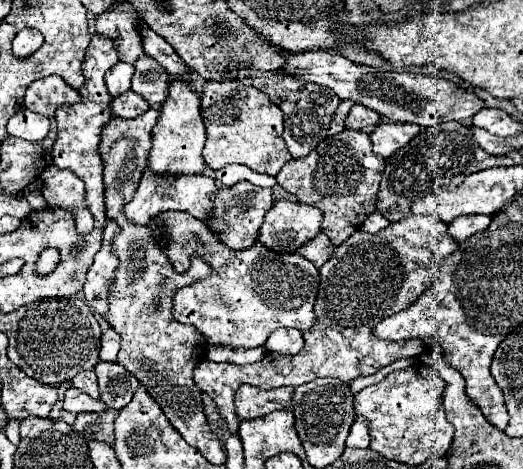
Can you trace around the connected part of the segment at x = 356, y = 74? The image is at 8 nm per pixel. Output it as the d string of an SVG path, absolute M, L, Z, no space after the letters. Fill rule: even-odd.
M311 50L311 52L281 52L285 64L279 74L293 76L297 80L315 82L331 88L341 100L353 100L357 104L369 106L371 110L387 116L391 122L413 122L417 126L437 126L449 120L467 122L473 118L485 104L469 90L457 90L455 84L423 76L423 74L405 74L405 72L385 72L373 66L353 64L347 58L333 54L329 50Z

